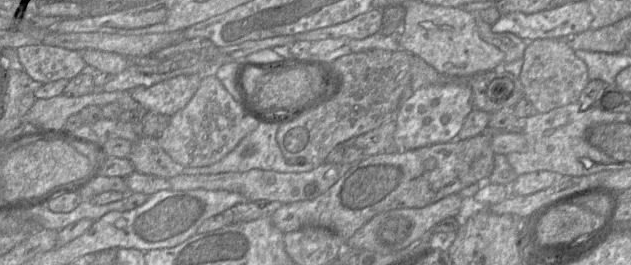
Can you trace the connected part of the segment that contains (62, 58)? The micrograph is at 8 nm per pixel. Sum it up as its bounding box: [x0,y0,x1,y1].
[16,44,85,84]

